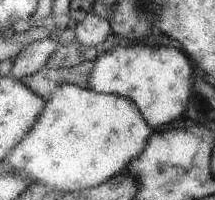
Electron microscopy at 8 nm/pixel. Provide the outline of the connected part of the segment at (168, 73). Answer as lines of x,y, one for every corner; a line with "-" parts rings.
136,43
116,46
101,52
95,59
93,73
87,86
99,93
111,93
136,102
145,121
154,128
162,129
184,123
185,107
191,95
191,65
183,51
173,46

